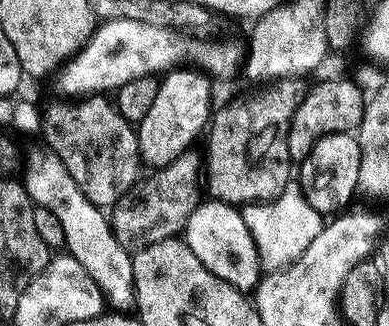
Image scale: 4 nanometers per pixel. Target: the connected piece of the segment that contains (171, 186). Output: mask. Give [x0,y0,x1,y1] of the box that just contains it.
[110,155,202,249]

